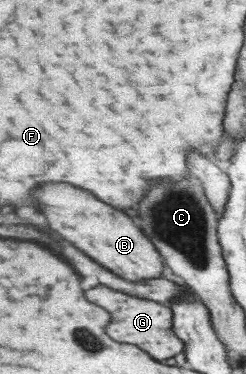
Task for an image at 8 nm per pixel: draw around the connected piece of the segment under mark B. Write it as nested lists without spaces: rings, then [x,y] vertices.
[[[45,185],[45,189],[41,189],[37,197],[41,197],[41,205],[47,219],[51,219],[51,227],[93,261],[101,263],[105,269],[127,281],[163,277],[166,264],[164,257],[152,239],[135,225],[135,221],[127,213],[117,211],[115,207],[99,201],[93,193],[77,189],[73,185]]]

